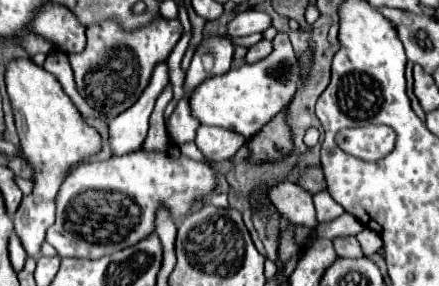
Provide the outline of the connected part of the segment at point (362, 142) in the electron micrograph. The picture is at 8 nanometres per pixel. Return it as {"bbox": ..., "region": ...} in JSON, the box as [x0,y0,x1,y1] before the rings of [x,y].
{"bbox":[336,125,394,161],"region":[[[368,125],[342,129],[336,135],[336,145],[348,155],[362,161],[378,161],[394,149],[394,131],[386,125]]]}

